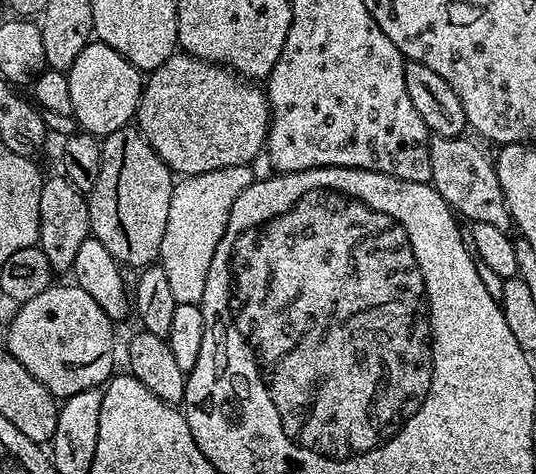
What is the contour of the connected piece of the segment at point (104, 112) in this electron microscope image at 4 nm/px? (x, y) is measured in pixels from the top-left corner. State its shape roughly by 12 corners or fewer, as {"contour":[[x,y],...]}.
{"contour":[[89,42],[66,75],[72,115],[103,138],[140,106],[142,73]]}

